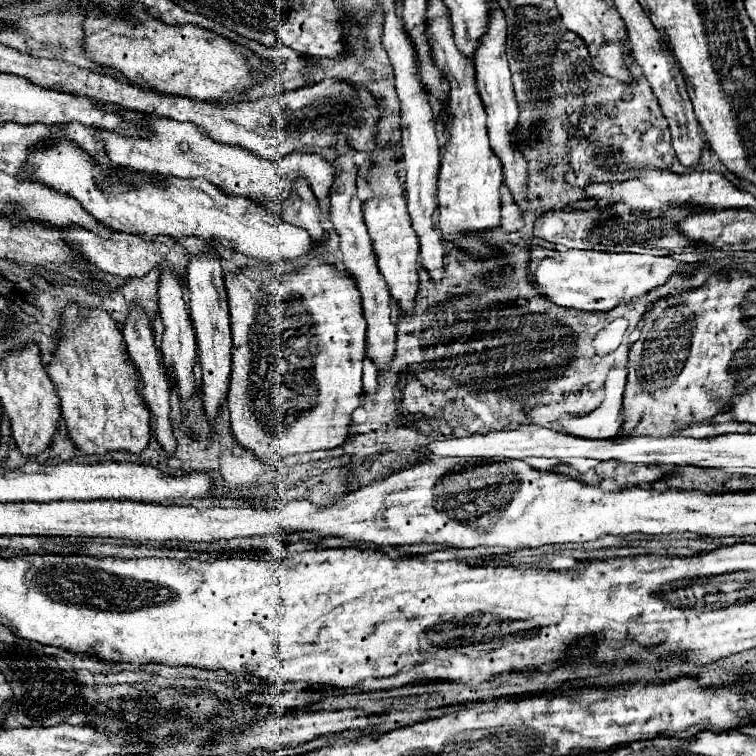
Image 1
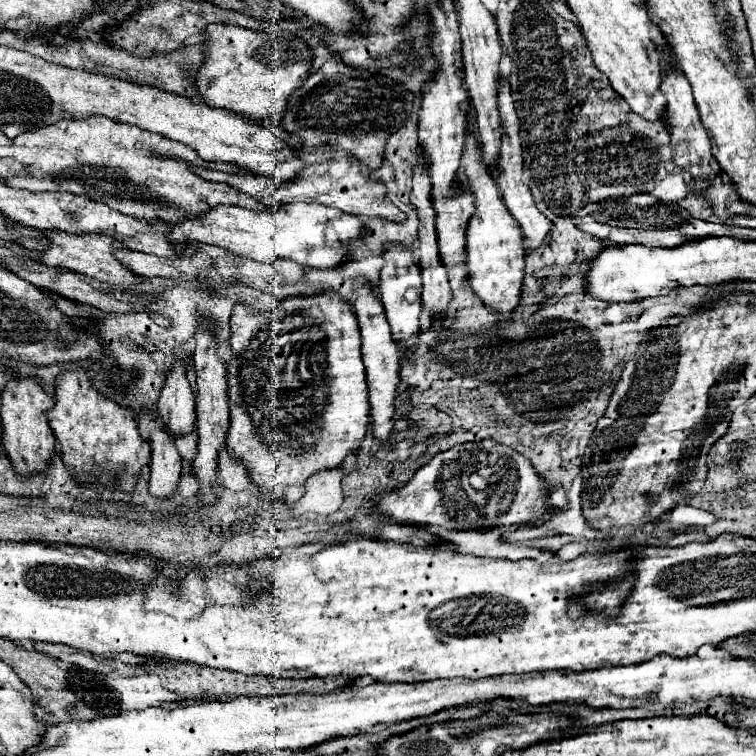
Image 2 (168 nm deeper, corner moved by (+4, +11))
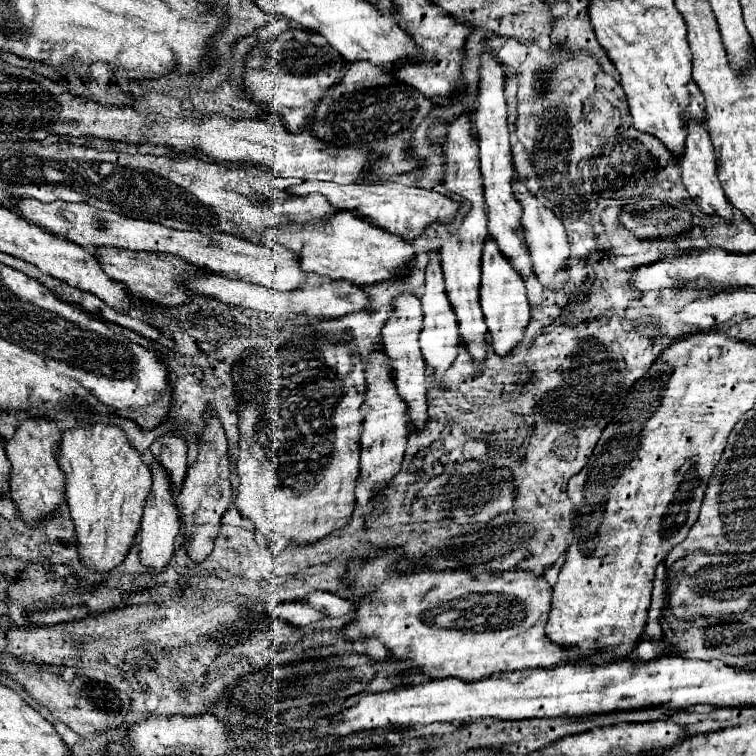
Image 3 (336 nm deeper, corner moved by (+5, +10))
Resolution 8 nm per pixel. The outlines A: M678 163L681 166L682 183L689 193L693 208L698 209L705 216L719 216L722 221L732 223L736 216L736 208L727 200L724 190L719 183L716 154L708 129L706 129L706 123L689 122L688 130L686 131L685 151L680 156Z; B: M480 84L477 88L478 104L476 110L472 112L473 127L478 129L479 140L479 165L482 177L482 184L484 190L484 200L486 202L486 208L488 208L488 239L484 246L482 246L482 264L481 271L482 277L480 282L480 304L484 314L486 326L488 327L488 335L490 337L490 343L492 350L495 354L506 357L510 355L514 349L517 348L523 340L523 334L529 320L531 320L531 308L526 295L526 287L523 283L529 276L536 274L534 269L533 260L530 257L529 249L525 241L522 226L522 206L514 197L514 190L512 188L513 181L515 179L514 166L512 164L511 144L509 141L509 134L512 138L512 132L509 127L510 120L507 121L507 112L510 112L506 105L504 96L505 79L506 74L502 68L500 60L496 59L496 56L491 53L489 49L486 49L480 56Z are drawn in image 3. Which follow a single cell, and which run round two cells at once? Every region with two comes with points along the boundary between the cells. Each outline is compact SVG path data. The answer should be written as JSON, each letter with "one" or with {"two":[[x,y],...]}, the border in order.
{"A":"one","B":{"two":[[488,239],[491,238],[494,241],[498,249],[523,280]]}}

